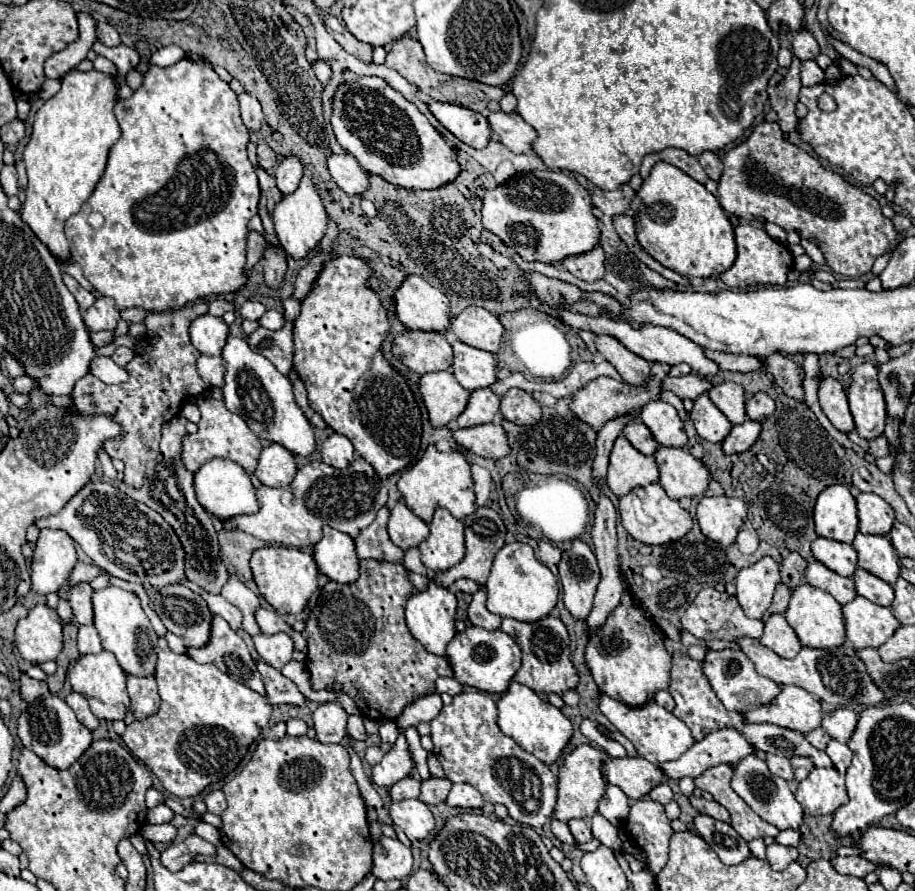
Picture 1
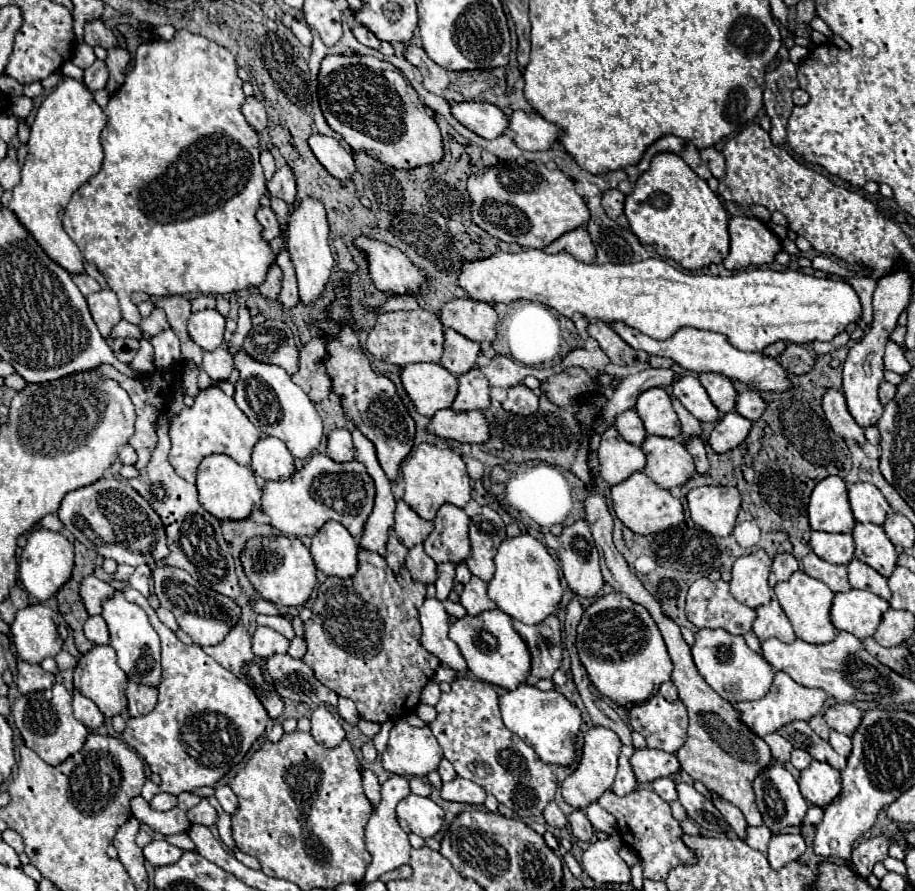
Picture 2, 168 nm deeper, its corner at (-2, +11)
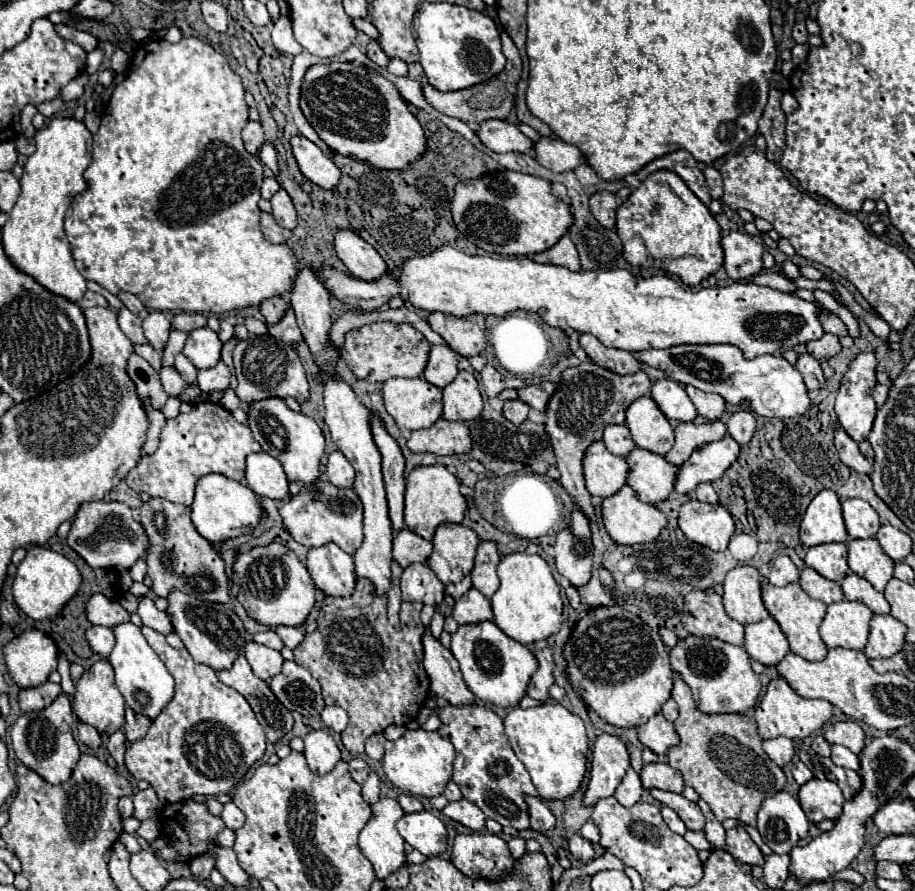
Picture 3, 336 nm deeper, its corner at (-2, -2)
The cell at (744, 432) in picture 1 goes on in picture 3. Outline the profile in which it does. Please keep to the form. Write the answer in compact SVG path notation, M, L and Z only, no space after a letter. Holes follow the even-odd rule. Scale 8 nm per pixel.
M725 436L719 442L705 444L701 450L695 450L685 464L679 466L675 478L675 492L689 494L701 482L713 482L725 474L725 470L737 460L739 446L733 438Z

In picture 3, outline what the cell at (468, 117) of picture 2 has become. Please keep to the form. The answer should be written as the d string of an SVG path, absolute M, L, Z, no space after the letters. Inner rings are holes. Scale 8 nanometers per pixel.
M507 120L481 122L481 130L477 132L477 136L491 152L521 152L521 154L525 154L535 144L515 124L509 124Z

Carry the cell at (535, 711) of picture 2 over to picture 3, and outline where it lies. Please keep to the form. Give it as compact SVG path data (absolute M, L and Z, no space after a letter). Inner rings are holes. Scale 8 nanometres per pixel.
M539 704L535 708L513 708L505 718L505 734L515 756L525 764L531 782L543 800L565 800L581 788L587 772L589 740L585 724L579 716L561 704Z

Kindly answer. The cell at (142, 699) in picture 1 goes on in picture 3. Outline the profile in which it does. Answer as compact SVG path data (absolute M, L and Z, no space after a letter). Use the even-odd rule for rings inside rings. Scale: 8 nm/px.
M131 708L125 710L125 726L123 726L123 730L125 730L125 736L127 736L129 742L141 740L147 734L149 726L151 726L151 720L147 716L135 714Z

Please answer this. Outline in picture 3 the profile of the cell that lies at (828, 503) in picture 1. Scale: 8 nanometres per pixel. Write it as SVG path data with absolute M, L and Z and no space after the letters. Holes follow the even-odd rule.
M823 490L811 500L801 520L799 540L803 548L849 540L841 514L841 502L833 490Z

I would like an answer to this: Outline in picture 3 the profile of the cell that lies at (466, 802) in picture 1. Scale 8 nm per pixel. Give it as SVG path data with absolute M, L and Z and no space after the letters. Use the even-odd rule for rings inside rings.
M459 800L459 802L449 802L445 808L443 808L443 814L459 824L463 824L465 828L473 830L473 832L481 832L485 828L485 814L475 806L471 804L469 800Z

